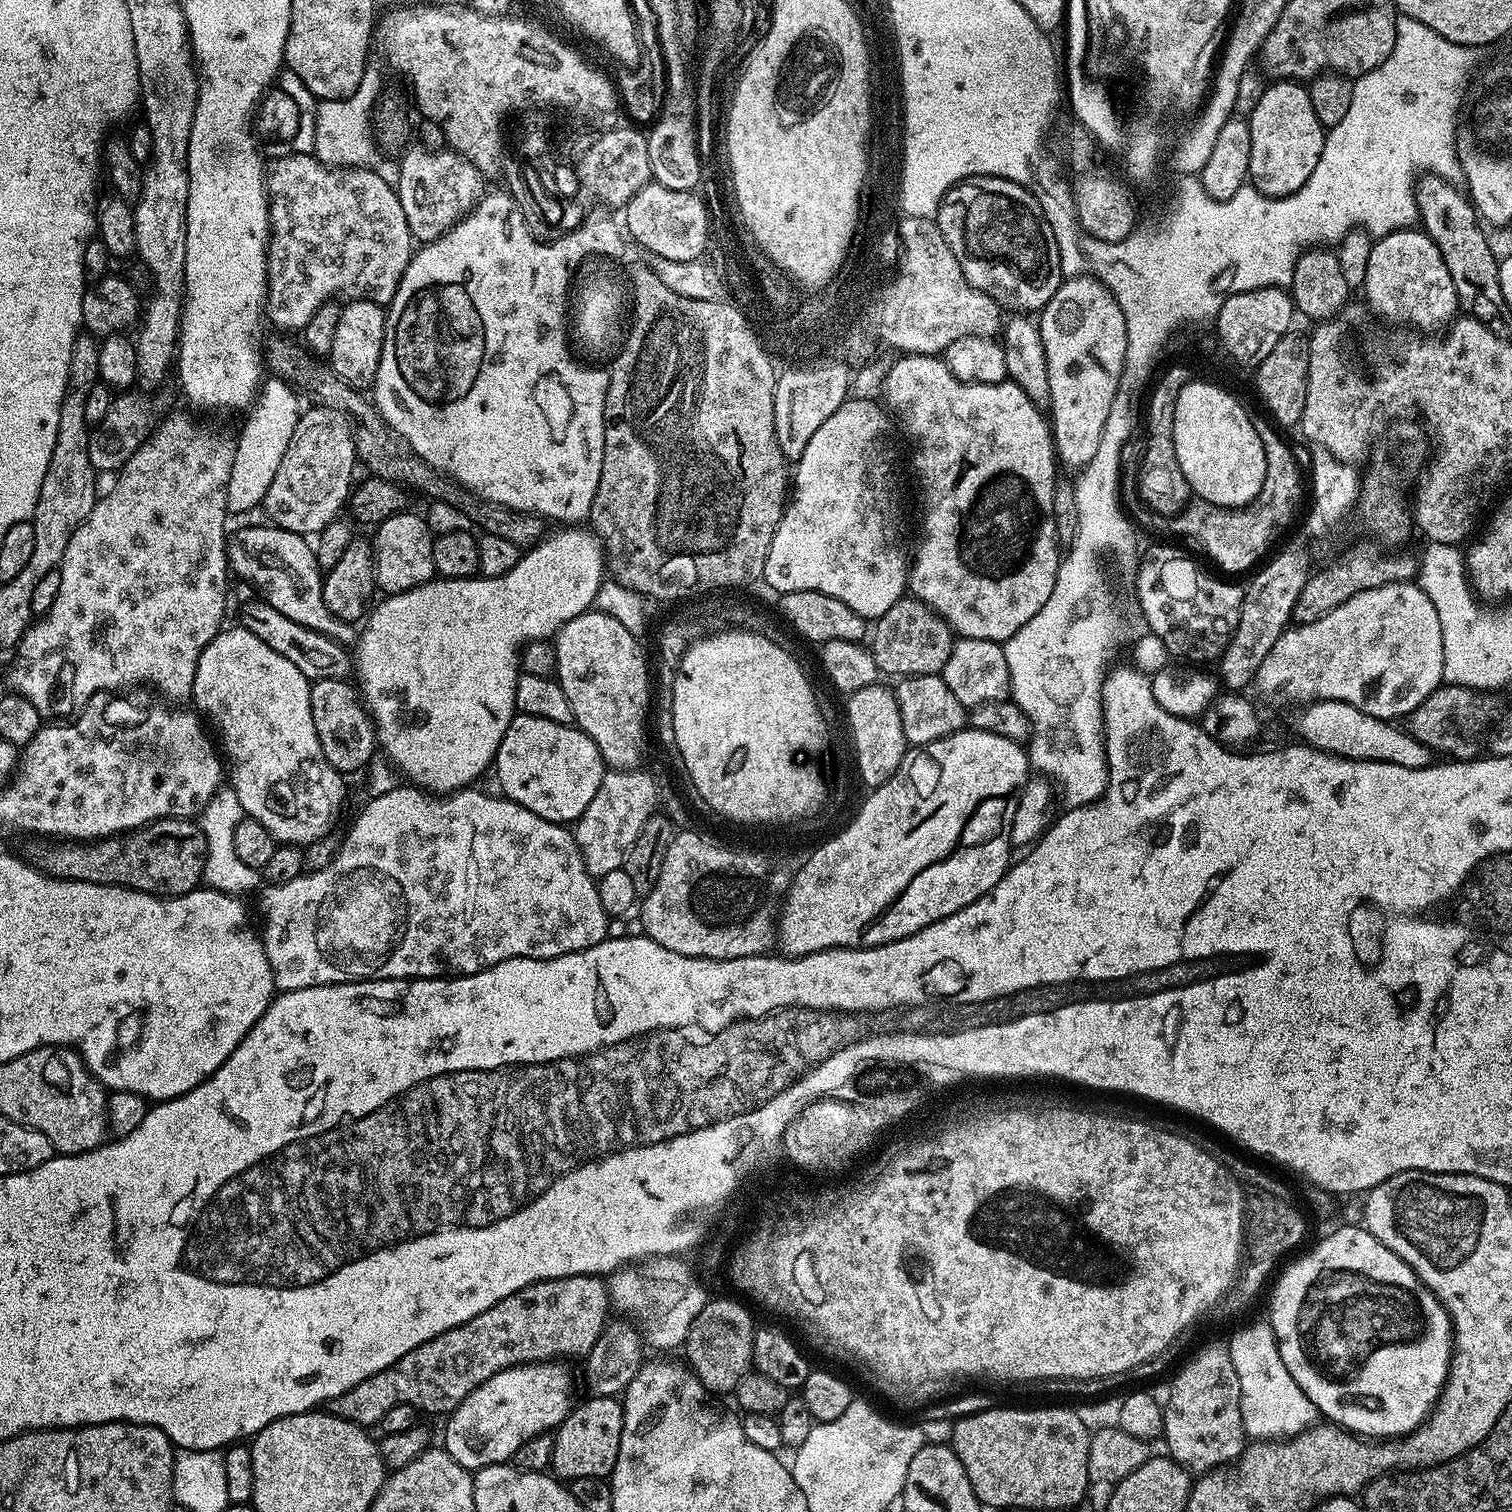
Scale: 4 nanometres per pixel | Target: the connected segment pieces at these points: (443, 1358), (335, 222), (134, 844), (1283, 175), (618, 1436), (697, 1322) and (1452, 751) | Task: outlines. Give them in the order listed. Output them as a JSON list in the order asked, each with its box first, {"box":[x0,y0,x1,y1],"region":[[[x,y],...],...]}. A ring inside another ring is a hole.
[{"box":[330,1276,610,1426],"region":[[[567,1276],[566,1278],[554,1278],[553,1280],[539,1280],[537,1284],[526,1286],[522,1290],[518,1290],[514,1294],[502,1298],[502,1302],[490,1306],[490,1310],[482,1310],[482,1314],[470,1318],[470,1322],[466,1322],[462,1326],[454,1326],[450,1330],[446,1330],[442,1334],[430,1338],[430,1342],[422,1342],[422,1346],[410,1350],[410,1354],[403,1356],[403,1358],[398,1363],[393,1364],[392,1367],[382,1370],[378,1374],[374,1374],[362,1382],[358,1382],[358,1386],[346,1390],[346,1394],[342,1394],[338,1398],[331,1400],[330,1411],[333,1416],[341,1416],[342,1418],[346,1418],[350,1422],[354,1422],[361,1426],[379,1425],[382,1414],[386,1414],[386,1410],[390,1410],[399,1404],[414,1406],[421,1413],[444,1412],[443,1414],[451,1414],[472,1391],[478,1386],[482,1386],[482,1382],[494,1378],[494,1374],[498,1374],[504,1368],[512,1368],[516,1364],[546,1362],[551,1358],[564,1358],[560,1356],[576,1356],[580,1353],[581,1355],[589,1353],[594,1344],[598,1342],[599,1336],[603,1334],[605,1325],[609,1323],[610,1316],[608,1316],[608,1314],[610,1315],[608,1286],[600,1276]]]},{"box":[266,152,414,330],"region":[[[288,152],[286,156],[280,156],[272,164],[272,169],[268,168],[266,172],[266,197],[267,197],[267,227],[270,229],[270,235],[267,237],[267,260],[268,260],[268,281],[266,291],[266,316],[273,320],[282,328],[296,328],[303,330],[310,322],[310,318],[314,318],[314,310],[318,310],[318,306],[322,306],[325,300],[336,296],[338,292],[345,292],[345,297],[359,298],[361,300],[373,300],[375,304],[387,306],[391,304],[394,294],[398,290],[398,286],[404,277],[406,266],[412,261],[414,251],[414,241],[410,234],[410,226],[406,226],[406,214],[402,211],[402,202],[398,198],[395,187],[391,183],[388,184],[373,169],[368,166],[355,166],[345,168],[341,166],[325,166],[323,162],[316,159],[312,154],[297,154]],[[364,198],[376,198],[378,202],[372,204]]]},{"box":[34,818,206,898],"region":[[[188,818],[153,820],[143,828],[87,842],[64,838],[56,843],[60,844],[42,845],[34,859],[35,867],[55,880],[117,884],[135,892],[171,898],[195,892],[204,878],[206,838],[199,823]]]},{"box":[1247,80,1322,198],"region":[[[1291,80],[1272,82],[1264,89],[1252,115],[1247,117],[1250,126],[1250,162],[1248,177],[1251,187],[1263,196],[1279,198],[1289,196],[1314,174],[1318,158],[1322,158],[1322,127],[1311,106],[1311,94],[1303,83]]]},{"box":[550,1396,624,1482],"region":[[[589,1396],[585,1404],[577,1403],[573,1407],[554,1432],[556,1441],[550,1468],[564,1482],[595,1476],[611,1477],[618,1462],[618,1446],[622,1442],[624,1421],[623,1403],[616,1396]]]},{"box":[682,1298,756,1395],"region":[[[728,1298],[711,1299],[696,1316],[682,1345],[685,1361],[711,1395],[733,1393],[738,1382],[751,1369],[756,1322],[738,1302]]]},{"box":[1402,684,1498,761],"region":[[[1444,684],[1435,688],[1430,695],[1422,698],[1414,710],[1403,717],[1402,727],[1418,742],[1433,748],[1435,753],[1445,752],[1445,757],[1455,758],[1457,761],[1471,760],[1477,755],[1476,739],[1483,734],[1488,723],[1495,721],[1498,716],[1496,704],[1491,695],[1477,692],[1475,688]]]}]

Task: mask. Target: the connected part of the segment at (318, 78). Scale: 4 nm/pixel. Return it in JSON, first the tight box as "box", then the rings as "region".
{"box":[284,36,371,101],"region":[[[288,36],[284,46],[284,64],[299,76],[315,99],[337,101],[357,92],[367,73],[366,59],[371,50],[364,44],[364,48],[344,48],[344,52],[340,52],[340,48],[332,48],[332,36]]]}

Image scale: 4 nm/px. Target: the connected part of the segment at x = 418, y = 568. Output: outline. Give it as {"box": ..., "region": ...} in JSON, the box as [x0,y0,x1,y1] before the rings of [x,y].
{"box":[374,510,436,594],"region":[[[405,510],[386,518],[375,525],[376,544],[374,543],[374,563],[376,583],[384,594],[405,592],[417,588],[436,576],[432,542],[434,533],[428,529],[428,521],[423,515],[415,516],[412,510]]]}

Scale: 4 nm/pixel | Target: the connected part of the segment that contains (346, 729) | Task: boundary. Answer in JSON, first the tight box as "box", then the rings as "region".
{"box":[310,679,378,774],"region":[[[330,679],[318,680],[310,688],[310,713],[314,718],[314,729],[317,730],[318,741],[321,742],[322,753],[325,754],[326,760],[337,769],[341,774],[348,772],[359,773],[367,769],[370,758],[377,755],[378,741],[376,730],[367,708],[364,707],[357,689],[347,684],[347,679]]]}

